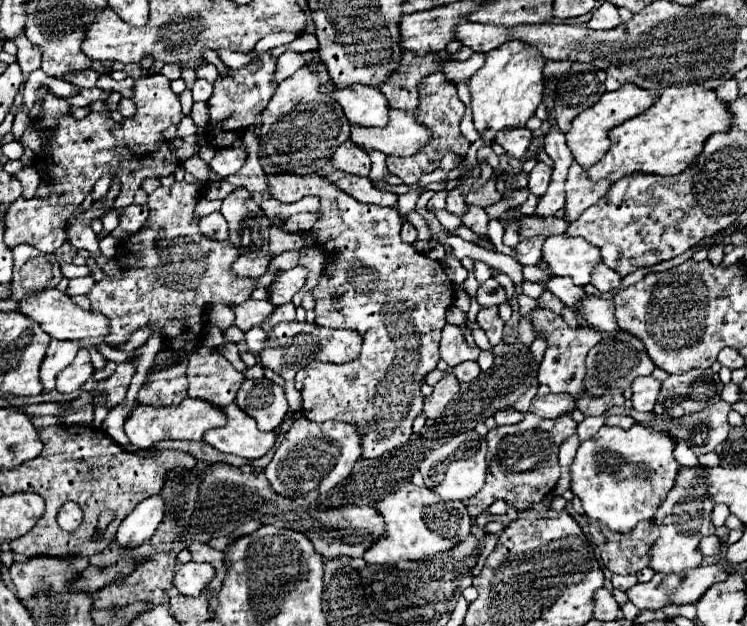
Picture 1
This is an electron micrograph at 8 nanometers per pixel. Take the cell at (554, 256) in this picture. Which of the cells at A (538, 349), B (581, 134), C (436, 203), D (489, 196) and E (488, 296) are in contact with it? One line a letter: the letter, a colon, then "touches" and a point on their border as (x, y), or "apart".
A: apart
B: apart
C: apart
D: apart
E: apart

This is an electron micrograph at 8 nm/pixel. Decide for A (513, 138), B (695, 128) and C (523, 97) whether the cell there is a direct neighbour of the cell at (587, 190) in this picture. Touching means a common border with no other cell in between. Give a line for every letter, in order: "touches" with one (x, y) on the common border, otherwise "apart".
A: apart
B: touches (597, 180)
C: apart

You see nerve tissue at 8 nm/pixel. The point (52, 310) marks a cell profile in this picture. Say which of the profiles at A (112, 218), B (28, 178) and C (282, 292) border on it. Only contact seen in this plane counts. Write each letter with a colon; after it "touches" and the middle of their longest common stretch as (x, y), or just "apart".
A: apart
B: apart
C: apart

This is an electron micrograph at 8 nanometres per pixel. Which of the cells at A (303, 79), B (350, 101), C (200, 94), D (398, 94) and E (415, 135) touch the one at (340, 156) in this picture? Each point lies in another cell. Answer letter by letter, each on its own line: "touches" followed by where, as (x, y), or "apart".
A: touches (338, 146)
B: apart
C: apart
D: apart
E: touches (358, 145)

